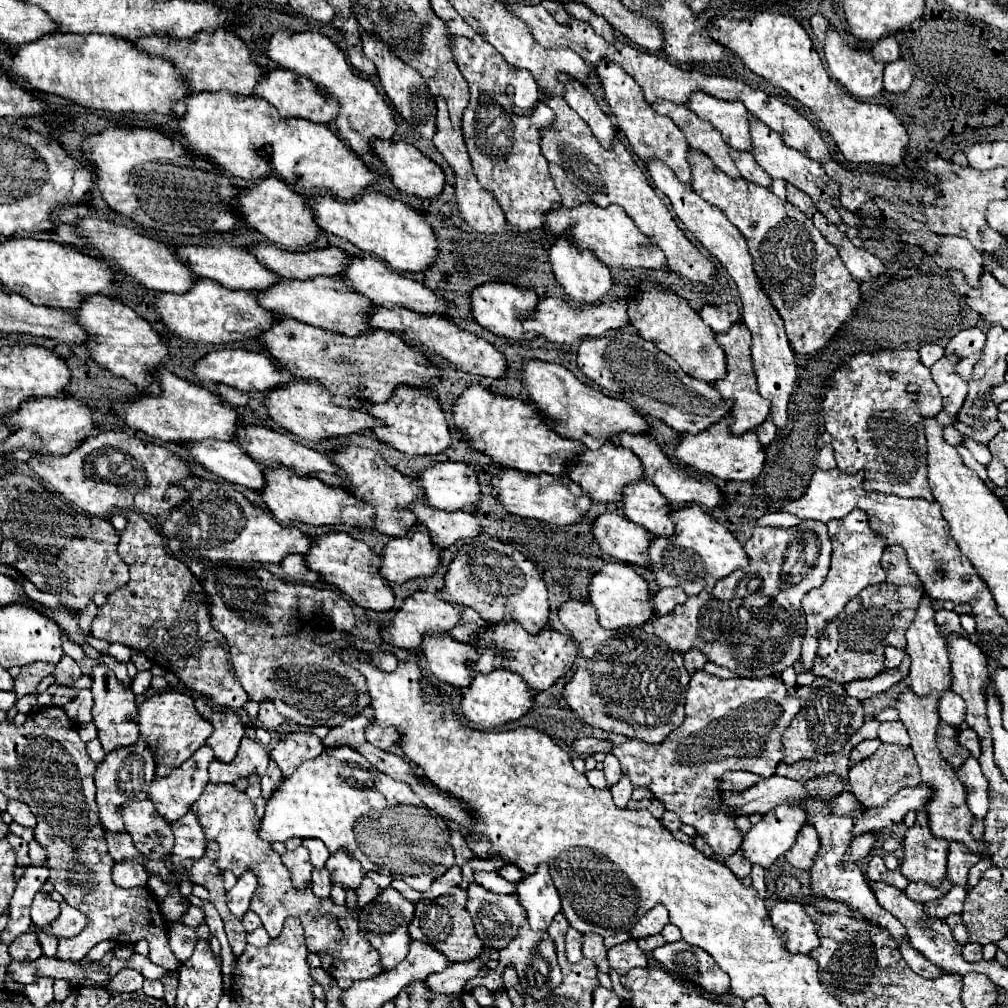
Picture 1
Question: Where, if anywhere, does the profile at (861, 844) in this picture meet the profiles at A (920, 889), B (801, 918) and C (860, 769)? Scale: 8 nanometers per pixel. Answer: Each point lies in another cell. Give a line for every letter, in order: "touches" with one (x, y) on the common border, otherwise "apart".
A: apart
B: apart
C: apart

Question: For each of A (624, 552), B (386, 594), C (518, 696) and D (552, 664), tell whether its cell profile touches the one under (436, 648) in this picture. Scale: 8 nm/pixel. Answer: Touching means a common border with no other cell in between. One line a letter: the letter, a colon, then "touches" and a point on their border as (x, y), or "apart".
A: apart
B: apart
C: touches (469, 682)
D: touches (476, 661)

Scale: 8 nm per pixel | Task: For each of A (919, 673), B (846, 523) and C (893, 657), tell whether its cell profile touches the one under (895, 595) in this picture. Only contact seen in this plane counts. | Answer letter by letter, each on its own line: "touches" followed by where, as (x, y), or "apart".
A: touches (911, 621)
B: touches (847, 604)
C: touches (884, 653)

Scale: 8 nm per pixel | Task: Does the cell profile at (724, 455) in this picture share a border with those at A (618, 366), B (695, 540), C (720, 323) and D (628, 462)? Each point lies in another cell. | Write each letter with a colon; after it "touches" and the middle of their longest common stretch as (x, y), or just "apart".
A: touches (708, 427)
B: apart
C: apart
D: apart

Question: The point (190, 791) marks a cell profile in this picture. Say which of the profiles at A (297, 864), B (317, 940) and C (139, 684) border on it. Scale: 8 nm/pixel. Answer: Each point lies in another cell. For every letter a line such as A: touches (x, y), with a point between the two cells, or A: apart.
A: apart
B: touches (199, 796)
C: apart

